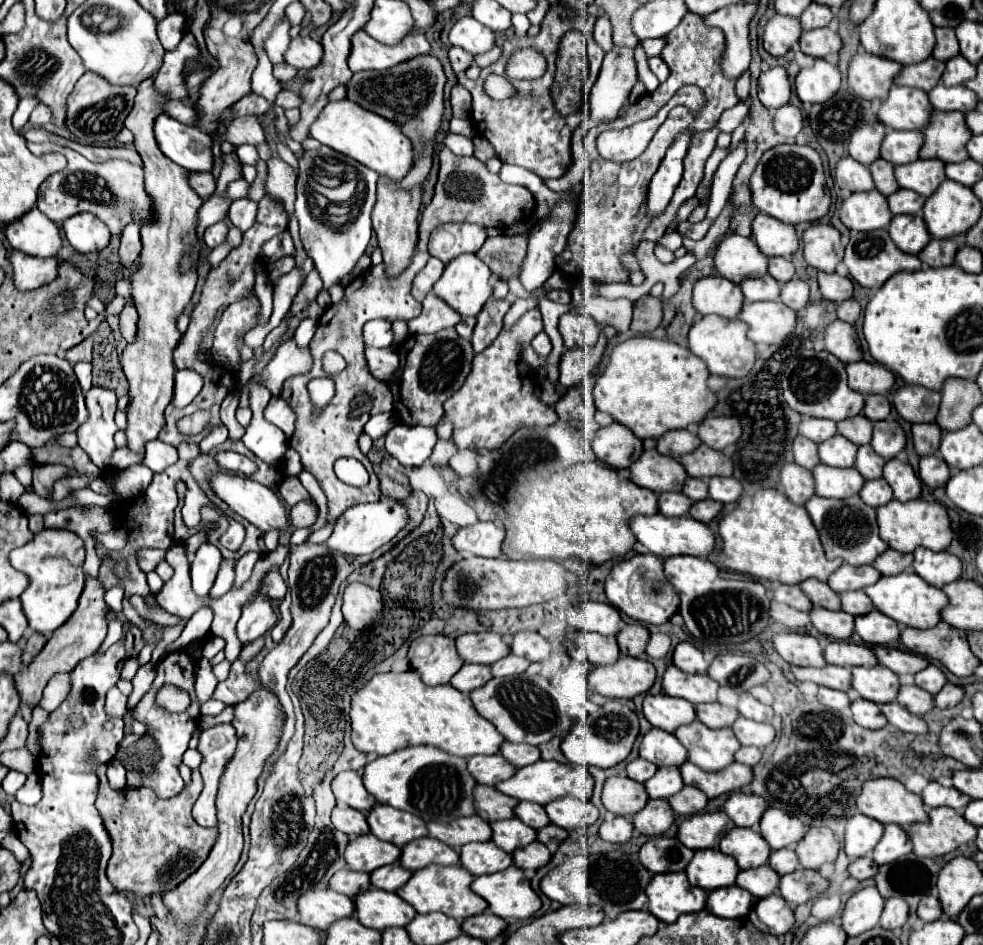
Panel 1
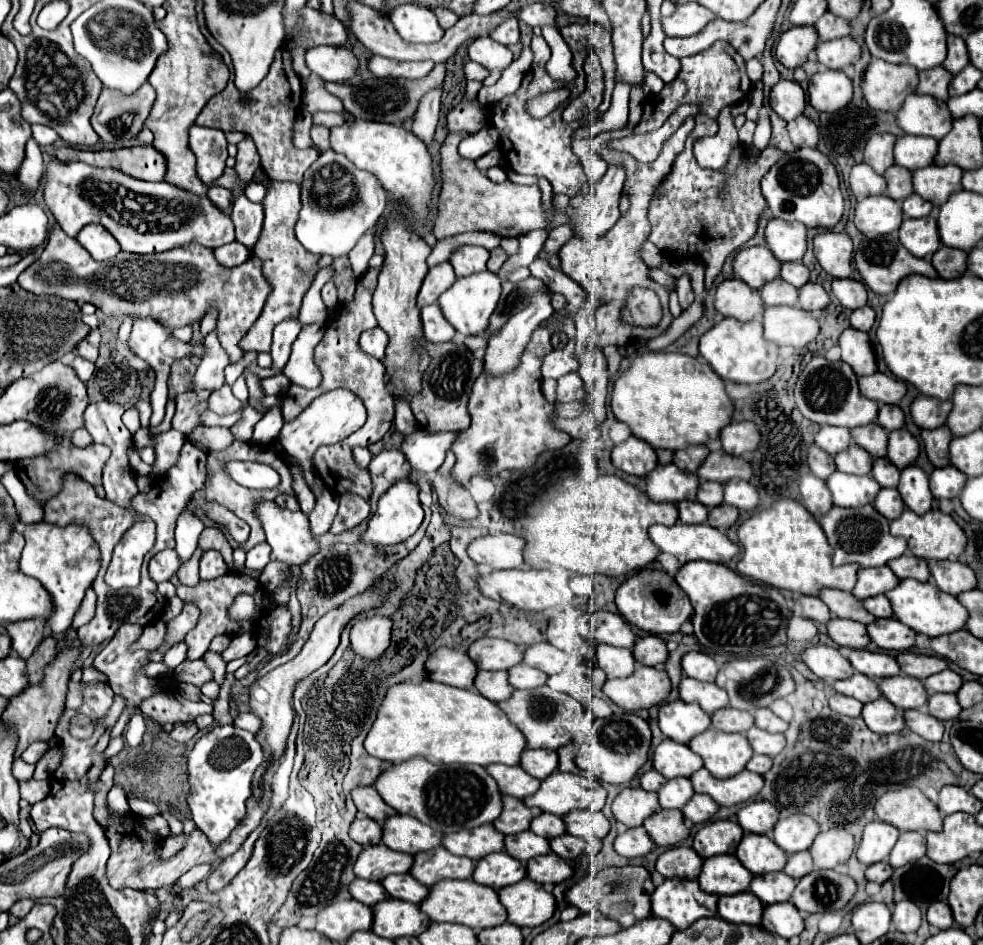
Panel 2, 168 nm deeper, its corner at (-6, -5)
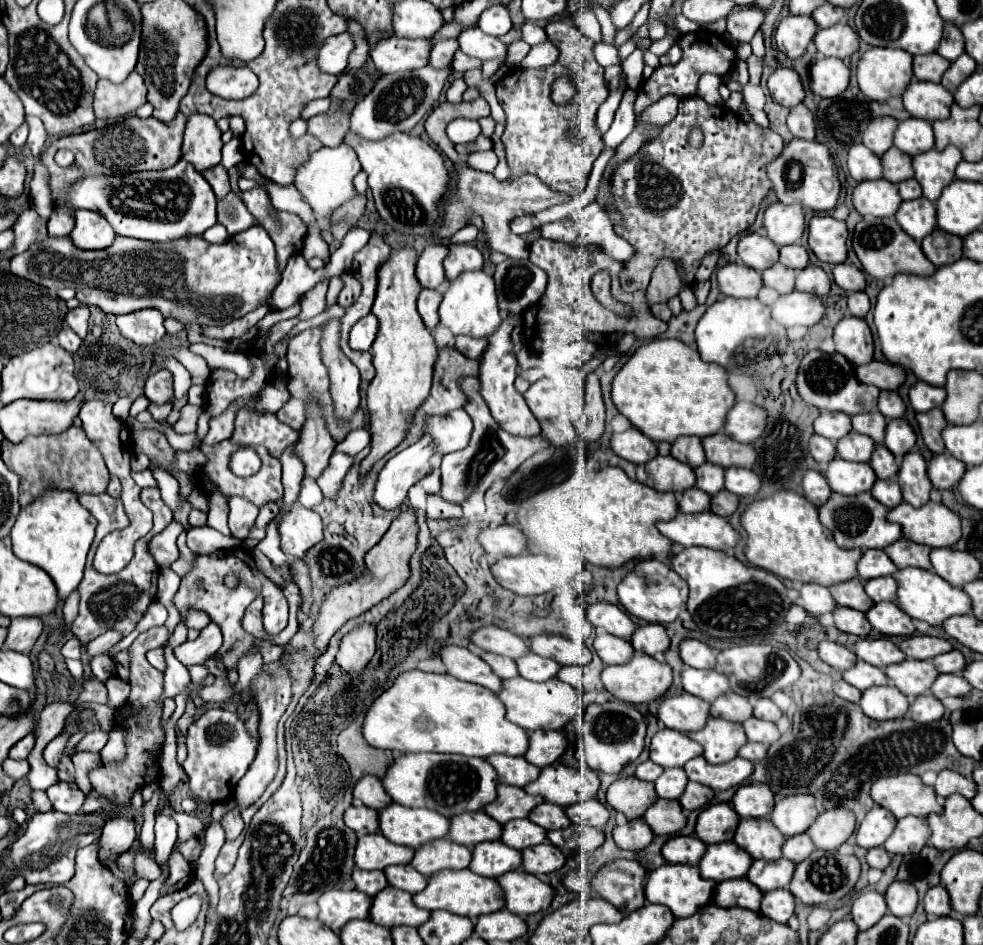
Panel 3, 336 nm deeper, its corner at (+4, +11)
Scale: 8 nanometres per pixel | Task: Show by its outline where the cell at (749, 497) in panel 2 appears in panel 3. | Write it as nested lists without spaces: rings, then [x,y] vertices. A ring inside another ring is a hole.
[[[726,468],[724,488],[738,496],[754,496],[760,490],[760,478],[748,468]]]

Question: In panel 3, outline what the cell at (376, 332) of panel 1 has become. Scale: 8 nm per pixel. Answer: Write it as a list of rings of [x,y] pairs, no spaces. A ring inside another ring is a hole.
[[[374,314],[360,318],[350,330],[350,348],[352,350],[370,350],[378,330],[378,320]]]

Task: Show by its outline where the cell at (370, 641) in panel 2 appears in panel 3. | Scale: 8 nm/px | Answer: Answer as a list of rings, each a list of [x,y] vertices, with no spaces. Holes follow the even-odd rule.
[[[360,624],[342,638],[336,662],[346,672],[360,672],[374,656],[374,650],[376,650],[376,628],[372,624]]]

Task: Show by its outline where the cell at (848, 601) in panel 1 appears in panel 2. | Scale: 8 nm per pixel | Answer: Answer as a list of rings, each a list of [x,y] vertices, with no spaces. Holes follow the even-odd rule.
[[[880,594],[880,596],[874,596],[874,598],[866,598],[864,600],[864,608],[868,612],[872,612],[876,618],[890,618],[892,616],[892,608],[890,608],[890,600]]]

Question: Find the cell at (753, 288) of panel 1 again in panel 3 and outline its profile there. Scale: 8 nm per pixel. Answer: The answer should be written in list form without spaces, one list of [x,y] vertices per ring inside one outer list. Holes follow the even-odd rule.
[[[774,264],[762,272],[764,286],[774,288],[778,294],[788,294],[794,290],[794,270],[784,268],[782,264]]]

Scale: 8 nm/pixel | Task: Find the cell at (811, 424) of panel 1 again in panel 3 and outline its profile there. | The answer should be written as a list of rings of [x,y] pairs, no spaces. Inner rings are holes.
[[[820,412],[820,416],[814,420],[814,432],[836,442],[842,436],[846,436],[852,430],[850,416],[844,412]]]

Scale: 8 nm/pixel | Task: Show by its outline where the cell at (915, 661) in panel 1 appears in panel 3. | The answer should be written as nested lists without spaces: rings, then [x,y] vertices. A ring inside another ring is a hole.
[[[910,636],[904,638],[898,648],[906,654],[906,658],[916,658],[916,660],[930,660],[936,654],[944,654],[952,650],[952,644],[942,638],[932,638],[932,636]]]

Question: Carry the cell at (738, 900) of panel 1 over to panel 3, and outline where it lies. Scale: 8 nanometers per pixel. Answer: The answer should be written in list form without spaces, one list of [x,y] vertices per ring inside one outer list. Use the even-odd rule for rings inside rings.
[[[736,878],[736,880],[724,880],[718,884],[714,902],[722,908],[748,908],[758,912],[760,910],[762,892],[748,880],[748,878]]]

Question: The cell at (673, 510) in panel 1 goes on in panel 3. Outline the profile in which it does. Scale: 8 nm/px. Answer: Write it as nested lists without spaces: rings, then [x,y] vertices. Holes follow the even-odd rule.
[[[690,488],[680,494],[678,508],[680,508],[680,512],[690,512],[690,514],[704,512],[704,510],[708,510],[708,500],[710,500],[710,496],[706,492],[702,492],[698,488]]]

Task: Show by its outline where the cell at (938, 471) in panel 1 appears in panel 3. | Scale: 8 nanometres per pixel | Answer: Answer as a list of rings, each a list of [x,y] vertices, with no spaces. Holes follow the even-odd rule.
[[[936,454],[928,462],[928,478],[938,490],[950,490],[960,482],[960,476],[964,476],[966,466],[964,462],[956,460],[950,454]]]

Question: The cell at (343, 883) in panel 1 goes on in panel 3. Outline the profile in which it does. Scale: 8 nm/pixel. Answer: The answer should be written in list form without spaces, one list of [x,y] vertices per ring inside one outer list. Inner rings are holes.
[[[356,868],[352,874],[352,880],[356,882],[356,890],[360,890],[368,896],[374,896],[376,892],[380,892],[388,886],[386,874],[382,870],[360,870],[360,868]]]

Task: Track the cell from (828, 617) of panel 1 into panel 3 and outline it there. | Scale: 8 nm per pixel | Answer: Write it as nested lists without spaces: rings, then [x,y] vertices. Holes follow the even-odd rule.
[[[838,606],[834,612],[834,624],[840,632],[846,632],[846,634],[856,634],[860,638],[868,636],[872,626],[868,624],[866,616],[858,610],[852,610],[852,608],[844,608],[844,606]]]

